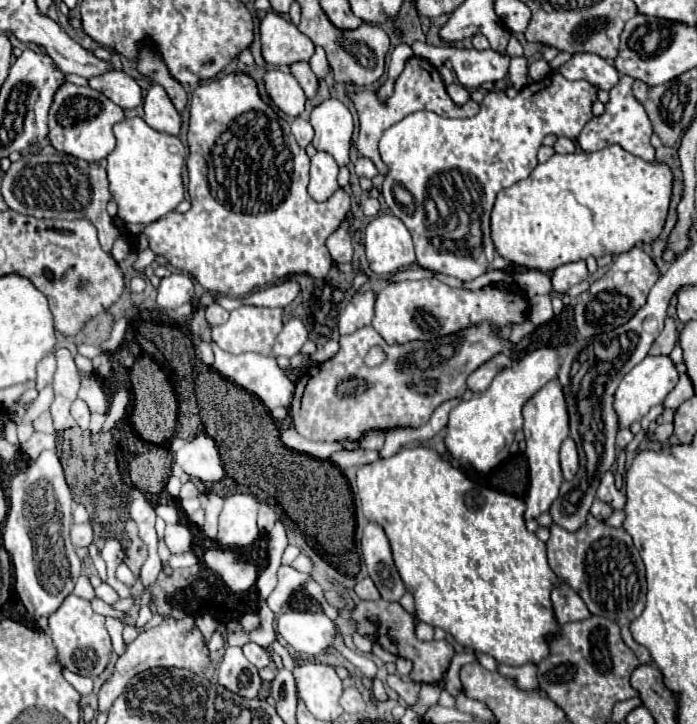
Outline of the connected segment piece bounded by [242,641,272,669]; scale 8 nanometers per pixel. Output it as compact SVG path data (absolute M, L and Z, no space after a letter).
M248 641L248 643L242 647L242 651L244 651L244 655L248 657L248 661L254 663L258 669L260 669L260 667L266 667L266 665L272 661L270 655L264 651L264 647L260 647L260 645L252 643L252 641Z

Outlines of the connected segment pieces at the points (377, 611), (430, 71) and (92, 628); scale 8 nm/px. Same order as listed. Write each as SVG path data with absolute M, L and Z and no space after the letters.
M360 601L354 605L354 609L350 611L350 619L354 621L354 625L360 625L364 619L374 623L378 629L376 635L376 643L380 647L384 647L386 651L390 651L392 655L404 657L412 661L412 671L410 671L410 679L414 683L440 683L442 675L448 671L450 661L454 657L454 647L448 641L432 641L432 643L422 643L416 639L414 635L414 621L410 617L410 613L396 601Z
M420 57L408 59L402 75L396 81L396 87L394 87L392 97L384 105L376 99L374 91L354 93L352 101L354 101L356 111L358 111L358 117L360 117L360 135L358 135L358 141L356 141L358 153L364 155L364 157L368 157L368 159L372 159L380 175L386 175L388 169L386 169L384 161L380 159L378 141L380 141L380 137L382 137L382 133L386 129L390 129L392 125L396 125L398 121L402 121L404 117L408 117L410 113L416 113L416 111L432 111L432 113L436 113L440 117L474 117L474 113L478 113L478 103L474 103L474 101L468 101L466 105L456 105L448 97L446 87L444 87L444 81L442 81L438 69L430 61L420 59Z
M74 593L68 595L64 599L64 603L60 605L60 609L50 615L48 623L50 623L48 625L50 637L54 641L58 657L68 671L96 679L106 669L110 653L112 653L112 643L110 643L110 635L108 635L108 629L106 629L106 617L98 615L92 609L90 601L80 599Z

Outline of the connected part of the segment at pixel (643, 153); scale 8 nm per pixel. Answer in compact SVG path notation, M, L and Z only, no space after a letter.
M622 75L620 81L610 89L610 99L608 103L604 105L604 113L600 117L592 117L580 137L578 137L578 145L584 149L584 151L600 151L604 149L606 145L620 145L622 149L626 149L628 153L632 155L638 155L646 161L654 161L654 147L650 145L650 137L652 137L652 123L642 107L642 103L634 97L632 93L632 85L634 85L634 79L628 77L628 75Z

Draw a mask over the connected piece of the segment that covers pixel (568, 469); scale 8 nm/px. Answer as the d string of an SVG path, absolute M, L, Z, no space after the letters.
M570 437L562 443L560 463L562 463L564 479L570 481L570 477L574 477L574 473L578 471L578 453L576 453L576 445L574 445L574 441Z

